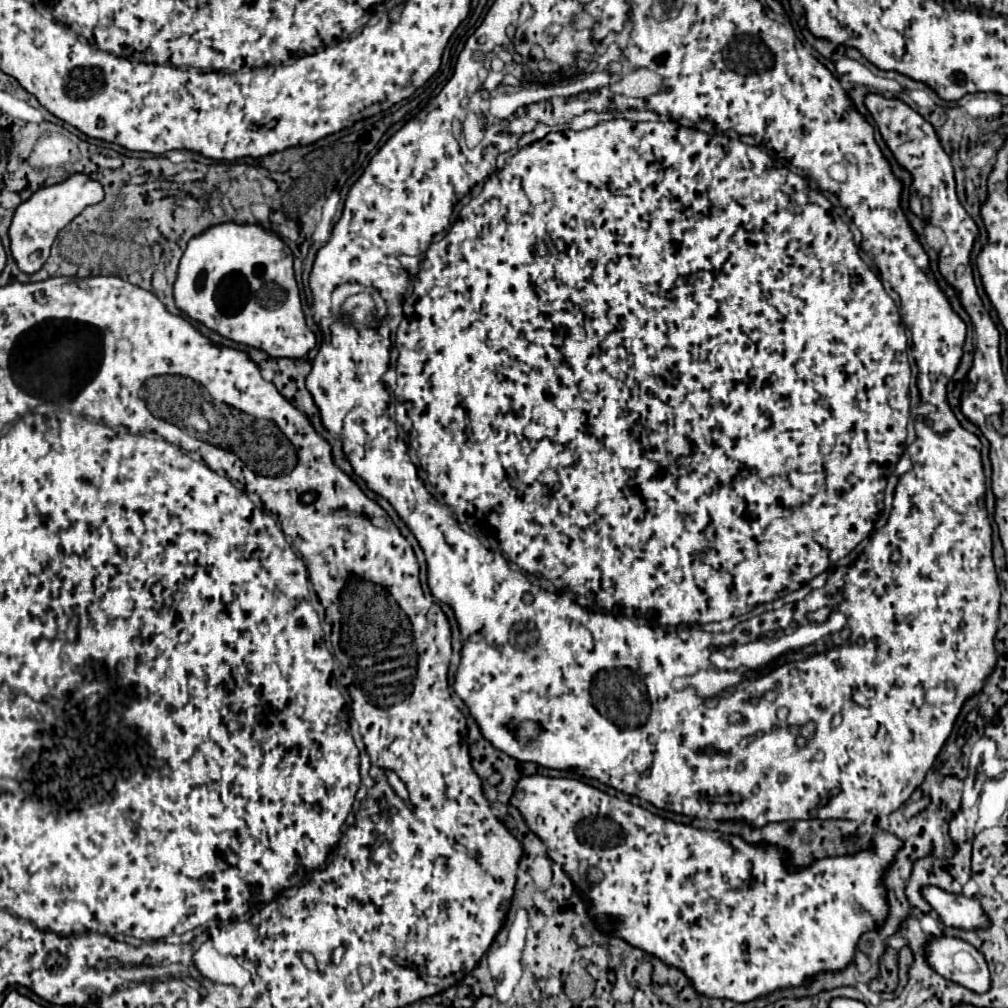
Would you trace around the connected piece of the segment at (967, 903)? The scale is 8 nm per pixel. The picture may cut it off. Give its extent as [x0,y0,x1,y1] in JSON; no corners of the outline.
[923,887,991,931]

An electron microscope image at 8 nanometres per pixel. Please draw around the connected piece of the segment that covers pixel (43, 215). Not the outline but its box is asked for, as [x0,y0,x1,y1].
[9,175,103,275]

